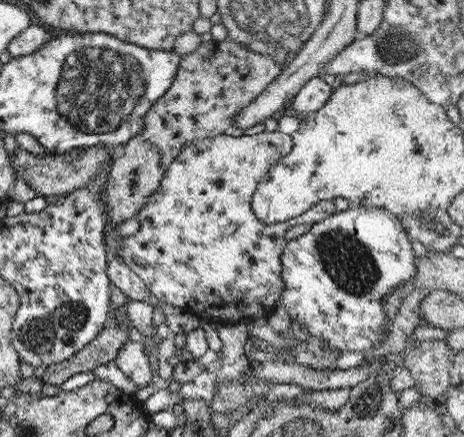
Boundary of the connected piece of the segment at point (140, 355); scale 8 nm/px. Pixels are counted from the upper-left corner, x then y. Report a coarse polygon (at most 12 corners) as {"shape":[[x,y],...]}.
{"shape":[[133,336],[118,348],[116,367],[140,388],[152,373],[143,345]]}

